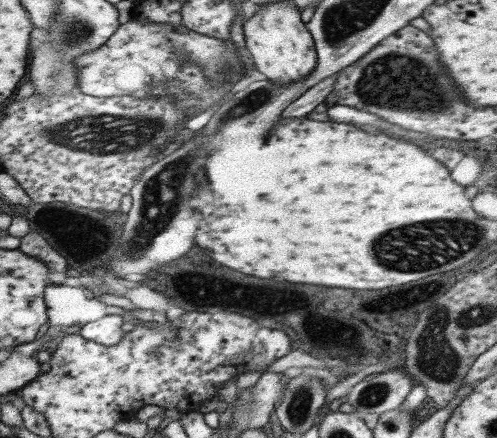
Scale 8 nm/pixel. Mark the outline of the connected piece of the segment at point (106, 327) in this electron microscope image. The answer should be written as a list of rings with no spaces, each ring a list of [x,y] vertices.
[[[101,314],[97,318],[90,318],[79,329],[79,336],[100,345],[117,345],[126,332],[126,325],[117,315]]]

